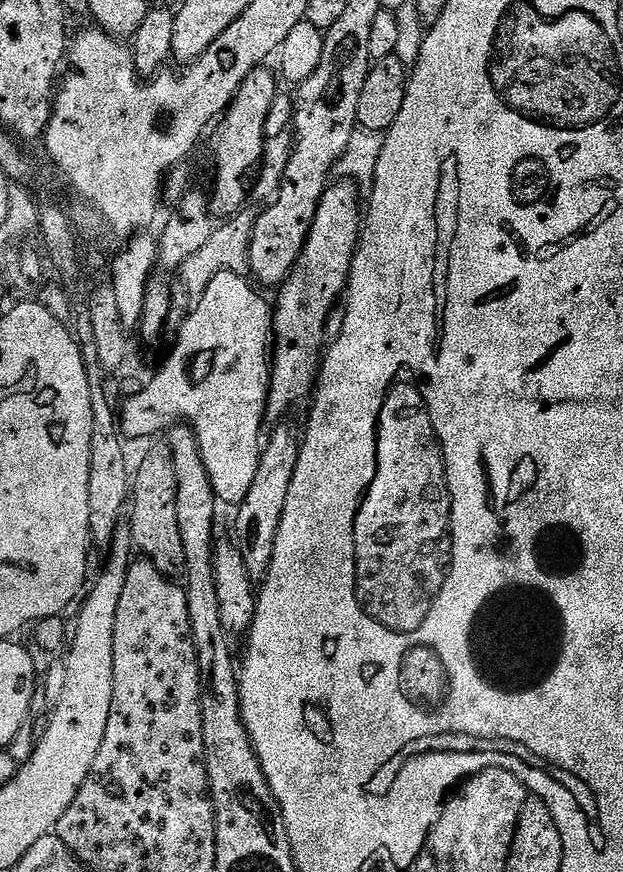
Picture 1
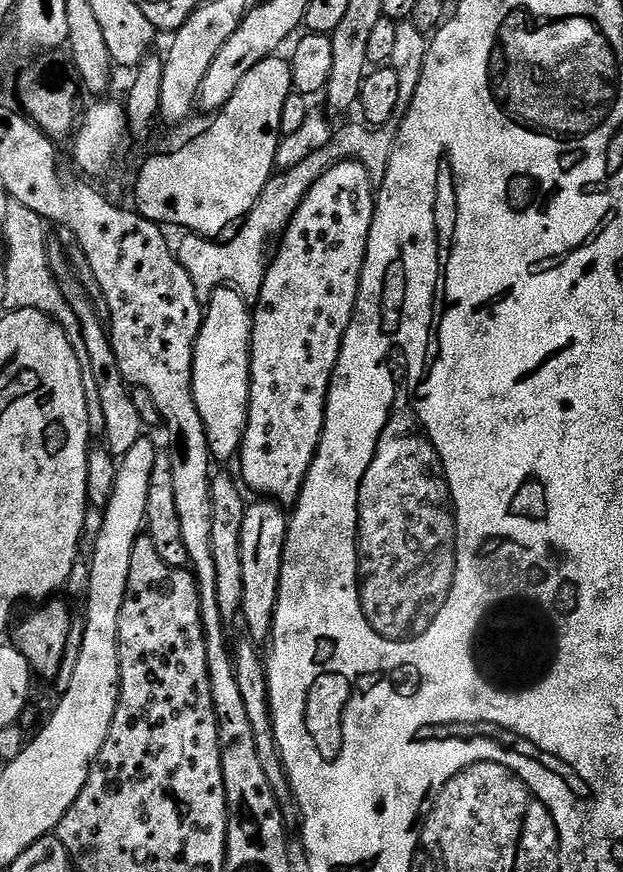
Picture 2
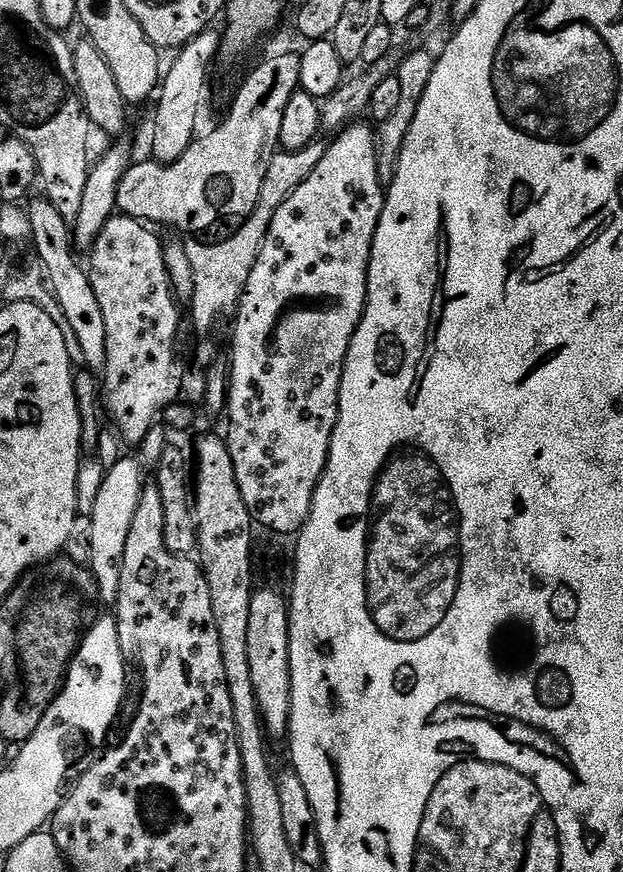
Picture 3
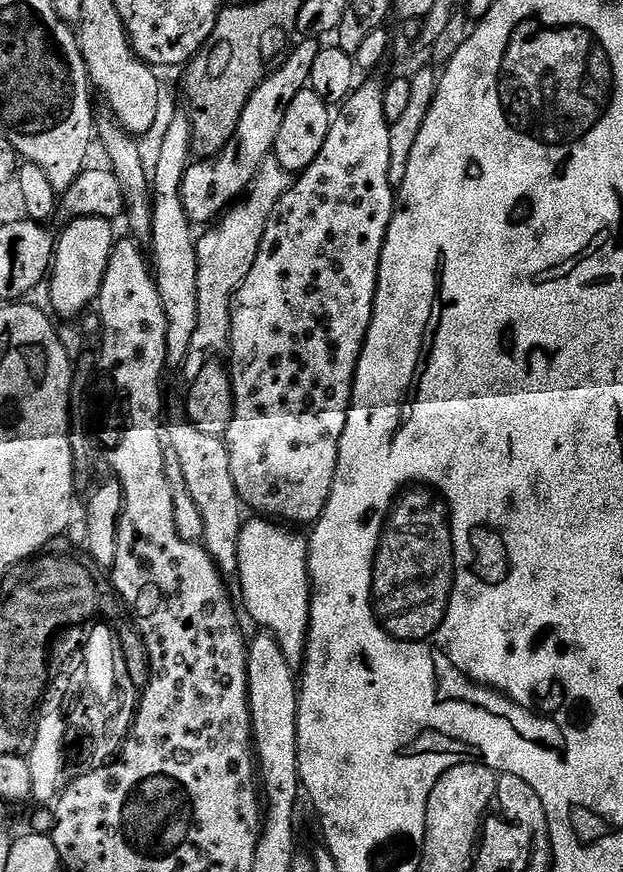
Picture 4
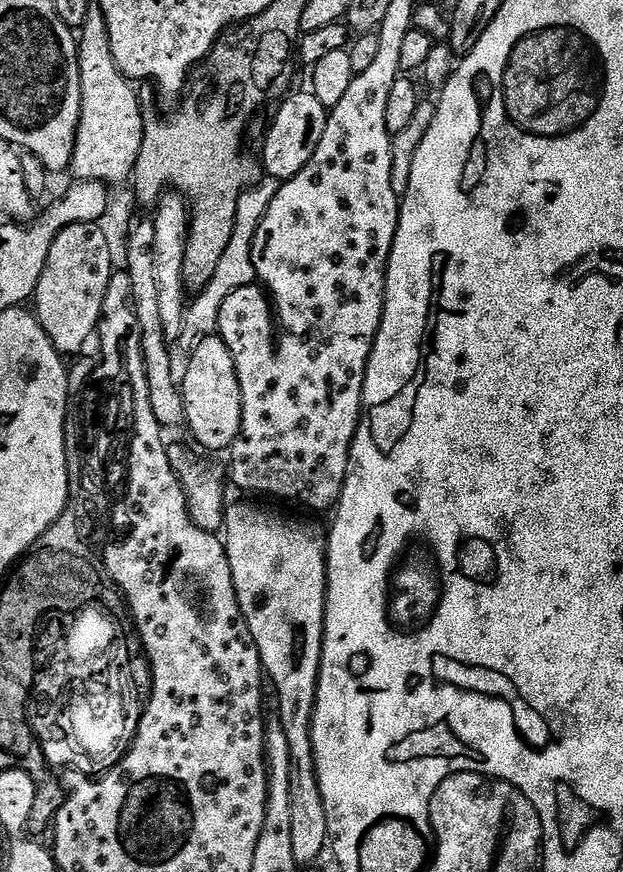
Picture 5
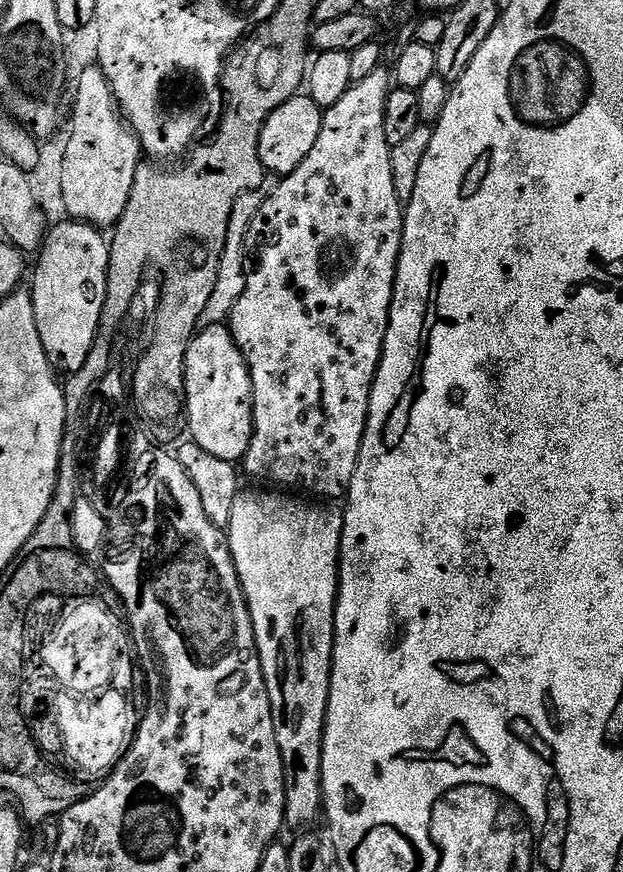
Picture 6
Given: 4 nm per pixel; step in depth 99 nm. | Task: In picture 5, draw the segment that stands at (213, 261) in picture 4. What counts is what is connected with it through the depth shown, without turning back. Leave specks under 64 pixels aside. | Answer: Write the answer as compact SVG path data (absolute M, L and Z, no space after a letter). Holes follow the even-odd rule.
M261 178L255 186L244 191L242 198L238 198L238 214L234 222L234 234L230 234L230 246L226 246L226 254L222 254L222 258L218 261L218 270L214 270L214 278L206 282L204 289L193 299L196 301L188 304L182 334L178 341L179 347L193 350L207 336L217 335L218 314L222 314L222 302L226 302L226 298L230 298L234 290L242 290L256 283L252 243L270 202L274 202L277 187L277 181L271 178Z

